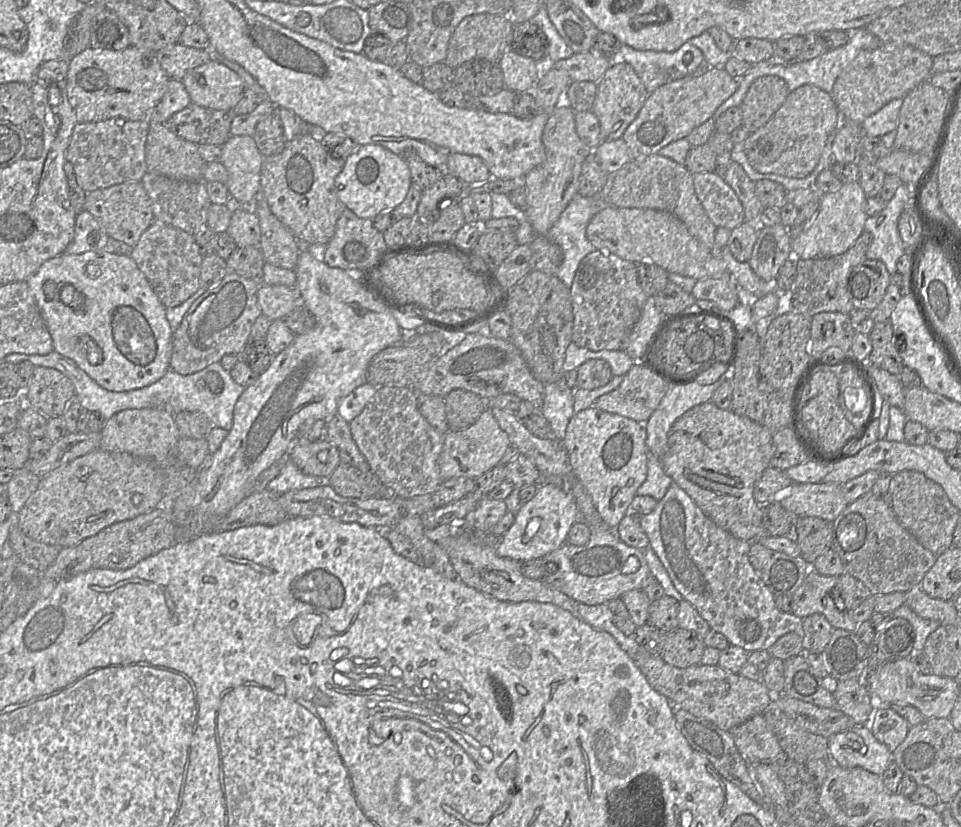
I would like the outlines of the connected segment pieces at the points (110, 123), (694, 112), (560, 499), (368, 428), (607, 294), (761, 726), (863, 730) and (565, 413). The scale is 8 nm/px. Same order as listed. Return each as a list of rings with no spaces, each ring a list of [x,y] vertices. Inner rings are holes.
[[[122,118],[77,123],[66,150],[66,161],[73,166],[78,185],[89,193],[125,182],[141,181],[147,172],[145,145],[149,124],[148,119],[130,121]]]
[[[703,66],[697,73],[658,87],[648,95],[637,117],[621,137],[631,152],[631,159],[656,154],[669,143],[686,138],[694,128],[712,117],[738,85],[739,79],[732,77],[723,66]]]
[[[540,483],[535,496],[515,514],[512,526],[502,536],[479,535],[490,541],[498,556],[519,562],[541,558],[567,543],[570,528],[579,520],[572,494],[550,483]]]
[[[379,386],[360,415],[349,423],[352,437],[370,470],[384,486],[401,498],[432,494],[443,482],[438,459],[444,435],[421,415],[418,397],[412,387]]]
[[[595,249],[585,256],[570,288],[573,310],[572,342],[590,351],[625,350],[627,339],[649,297],[638,282],[637,264]]]
[[[762,713],[754,715],[729,732],[748,770],[752,764],[775,763],[784,754]]]
[[[856,725],[828,738],[828,749],[839,766],[861,767],[882,775],[893,752],[873,735],[868,725]]]
[[[563,376],[560,381],[545,384],[542,415],[549,422],[552,437],[563,441],[566,428],[574,415],[573,390],[568,388]]]

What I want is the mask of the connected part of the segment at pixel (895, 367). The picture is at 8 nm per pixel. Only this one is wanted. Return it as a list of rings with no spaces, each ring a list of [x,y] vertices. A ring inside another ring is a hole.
[[[890,320],[875,323],[868,336],[872,350],[866,361],[870,365],[899,376],[904,364],[894,345],[893,328]]]

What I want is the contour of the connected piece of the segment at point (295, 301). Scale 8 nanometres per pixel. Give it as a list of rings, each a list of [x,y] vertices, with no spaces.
[[[262,284],[259,286],[257,297],[262,315],[271,321],[284,319],[296,307],[303,305],[296,285],[287,287]]]

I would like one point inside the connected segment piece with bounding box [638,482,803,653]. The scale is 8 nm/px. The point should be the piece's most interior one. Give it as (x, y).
(710, 568)

